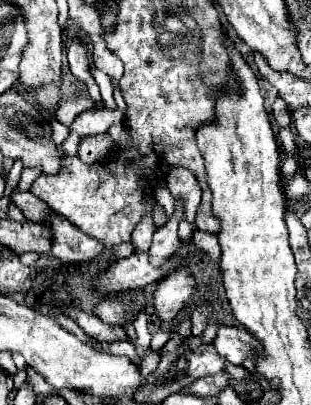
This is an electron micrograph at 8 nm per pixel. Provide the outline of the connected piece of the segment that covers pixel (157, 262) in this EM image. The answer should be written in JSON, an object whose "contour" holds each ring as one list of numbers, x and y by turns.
{"contour":[[175,200,175,208,177,208,177,212,169,218,169,222,153,234,153,242,151,242,151,248,149,248,149,260,155,268,163,266,181,246,181,240,177,236,177,222,183,214,181,200]]}

